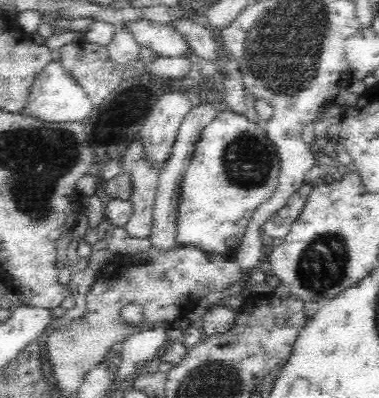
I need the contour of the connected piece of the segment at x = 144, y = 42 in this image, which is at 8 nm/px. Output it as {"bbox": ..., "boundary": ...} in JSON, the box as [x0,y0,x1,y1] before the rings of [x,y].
{"bbox":[124,19,194,58],"boundary":[[[142,19],[128,22],[124,27],[132,31],[132,35],[141,47],[150,48],[158,57],[194,58],[193,48],[188,43],[186,35],[170,24]]]}

